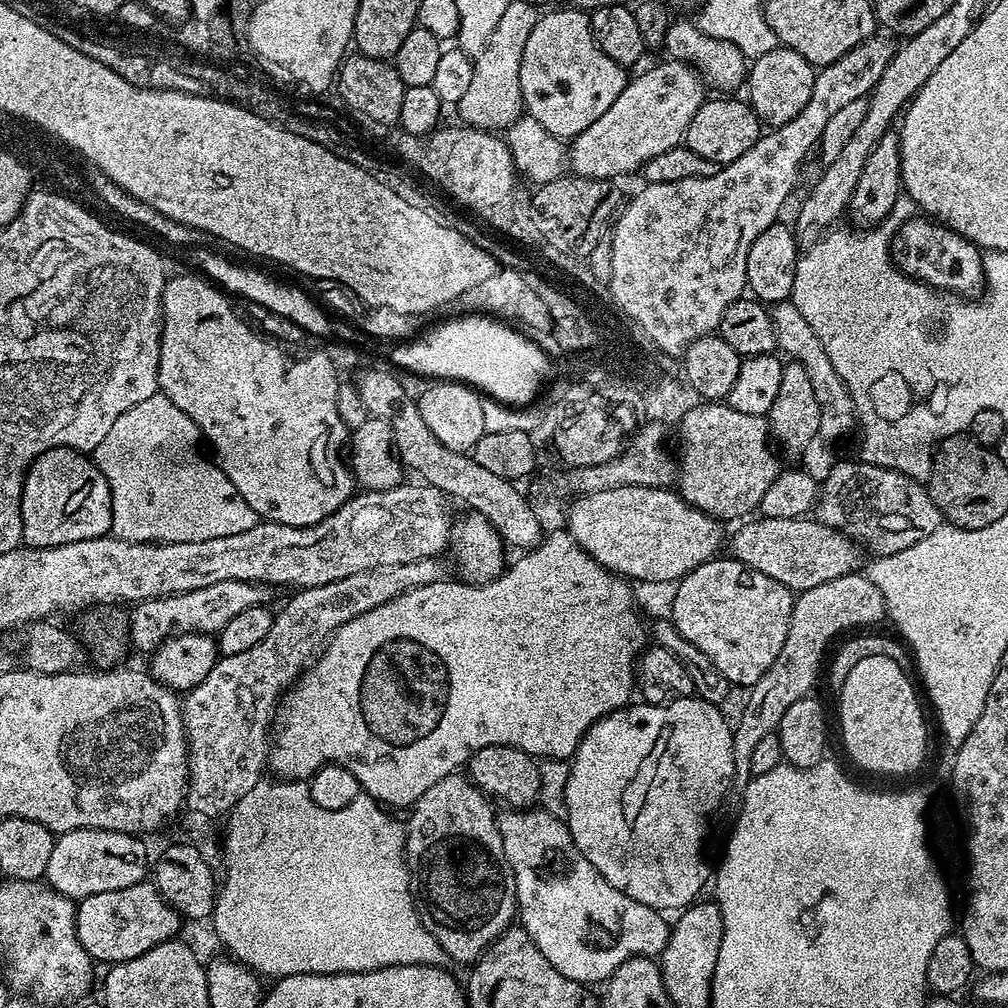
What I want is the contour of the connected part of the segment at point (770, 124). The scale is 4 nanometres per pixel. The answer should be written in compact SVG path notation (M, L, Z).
M777 46L762 58L751 61L747 69L746 89L748 88L747 103L752 105L761 125L769 129L781 128L786 122L798 118L802 114L802 106L810 100L810 93L814 90L814 78L817 69L798 50L790 50Z

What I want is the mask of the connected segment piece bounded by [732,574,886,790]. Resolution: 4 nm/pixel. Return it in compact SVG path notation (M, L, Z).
M864 574L834 578L834 582L822 582L822 586L814 586L814 590L806 590L793 599L786 642L782 642L782 650L778 658L774 658L774 666L770 666L770 670L766 670L766 674L762 674L762 678L758 678L758 682L747 689L748 701L740 712L740 721L737 724L735 721L732 728L733 789L742 790L748 785L752 776L750 757L754 755L754 746L758 746L762 738L773 735L779 729L782 714L786 714L786 710L790 710L794 702L813 691L816 675L819 672L821 675L822 665L829 651L828 643L839 632L859 629L856 628L859 624L876 624L880 619L883 621L885 616L884 599L878 586L874 586L874 582L870 582Z

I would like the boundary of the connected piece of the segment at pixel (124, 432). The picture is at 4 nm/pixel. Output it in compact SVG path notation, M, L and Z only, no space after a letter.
M162 394L146 398L146 402L138 402L138 406L126 410L126 414L116 419L106 438L98 442L94 453L98 470L102 470L110 486L111 535L139 544L206 542L210 538L242 534L242 530L250 530L258 523L256 512L246 506L246 498L236 495L230 478L221 472L219 464L200 453L199 444L202 444L200 429Z

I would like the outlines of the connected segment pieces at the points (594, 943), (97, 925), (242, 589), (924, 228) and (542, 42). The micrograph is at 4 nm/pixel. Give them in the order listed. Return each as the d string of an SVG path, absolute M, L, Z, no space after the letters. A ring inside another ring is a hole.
M504 810L496 816L497 828L502 838L506 859L513 871L516 887L518 924L530 934L534 946L542 950L546 962L566 978L581 986L607 981L622 962L631 956L659 957L670 931L669 921L664 921L663 911L634 902L622 890L610 886L602 874L578 850L572 840L567 823L561 817L543 810Z
M145 882L126 886L126 890L106 890L106 894L90 894L85 900L76 904L76 937L78 942L90 954L93 961L104 963L104 966L121 964L130 958L138 958L138 954L146 954L146 950L154 950L167 940L177 939L181 935L180 924L182 917L162 898L160 891L156 889L155 883Z
M227 579L223 582L216 582L211 586L203 587L200 590L184 592L182 595L163 596L158 599L150 599L139 601L133 608L132 612L129 611L128 617L128 633L129 643L136 649L136 647L150 654L156 651L169 636L174 633L179 634L182 632L201 632L204 635L213 635L219 633L224 629L226 623L230 622L235 615L242 614L243 611L252 609L254 607L263 607L270 601L271 589L260 582L253 582L248 580Z
M931 218L905 220L893 232L892 261L901 272L913 276L915 280L965 298L975 297L984 288L984 256L981 249L965 236L959 236Z
M575 6L560 8L557 12L545 11L541 15L538 26L530 33L526 42L526 50L522 50L522 98L524 110L532 116L550 134L560 137L561 141L571 141L572 137L582 134L586 126L598 122L610 106L614 106L614 98L622 94L626 83L625 69L614 62L594 42L592 37L592 21L587 11L581 11Z

